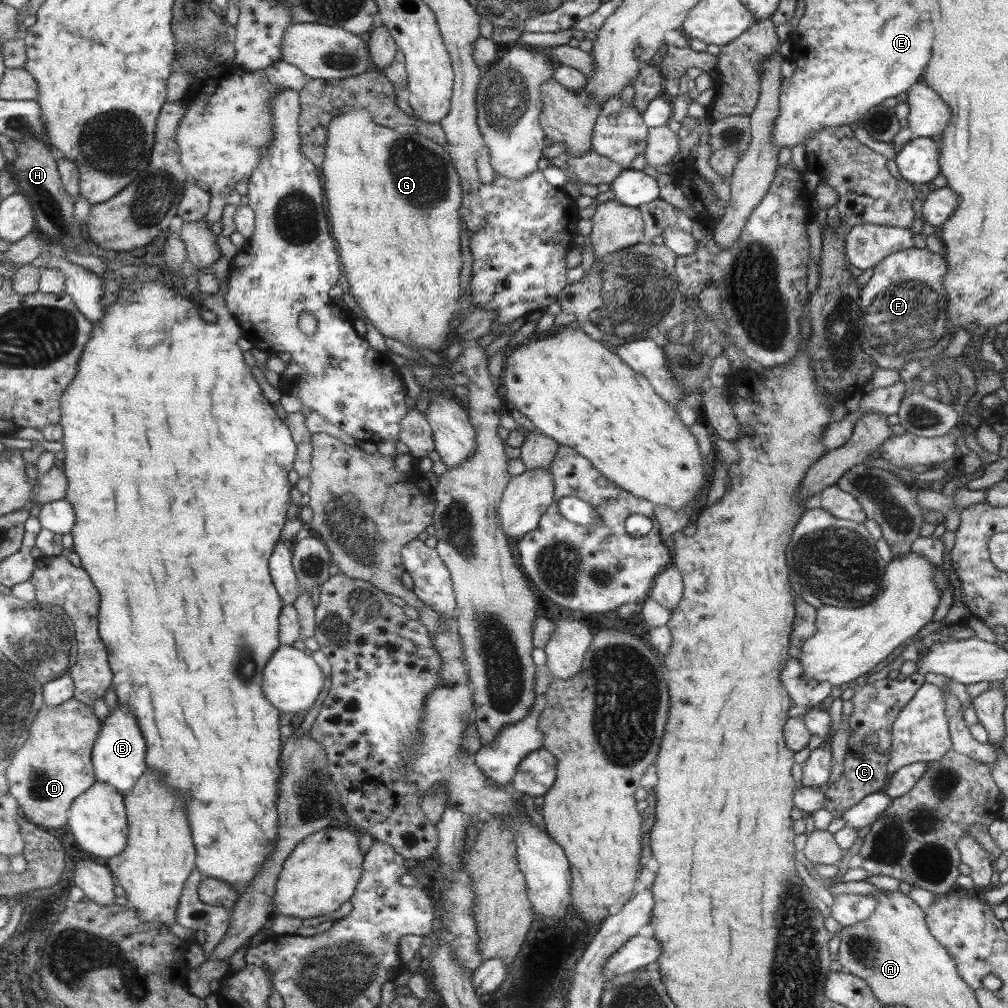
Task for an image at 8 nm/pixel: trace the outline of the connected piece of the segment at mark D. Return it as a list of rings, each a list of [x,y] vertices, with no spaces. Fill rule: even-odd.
[[[75,698],[57,707],[42,706],[41,712],[37,714],[37,721],[33,724],[29,741],[8,768],[9,793],[18,800],[21,813],[27,820],[47,831],[68,826],[73,803],[97,781],[92,755],[101,729],[102,723],[94,708]]]

